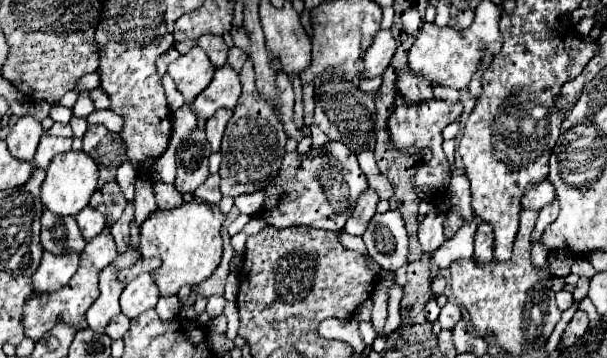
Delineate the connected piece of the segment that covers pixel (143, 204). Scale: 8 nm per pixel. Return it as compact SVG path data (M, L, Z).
M139 177L135 187L137 187L135 189L135 199L133 199L133 205L135 205L135 223L137 223L137 227L141 227L143 221L153 211L157 211L157 201L155 201L153 185L145 183L145 177Z

